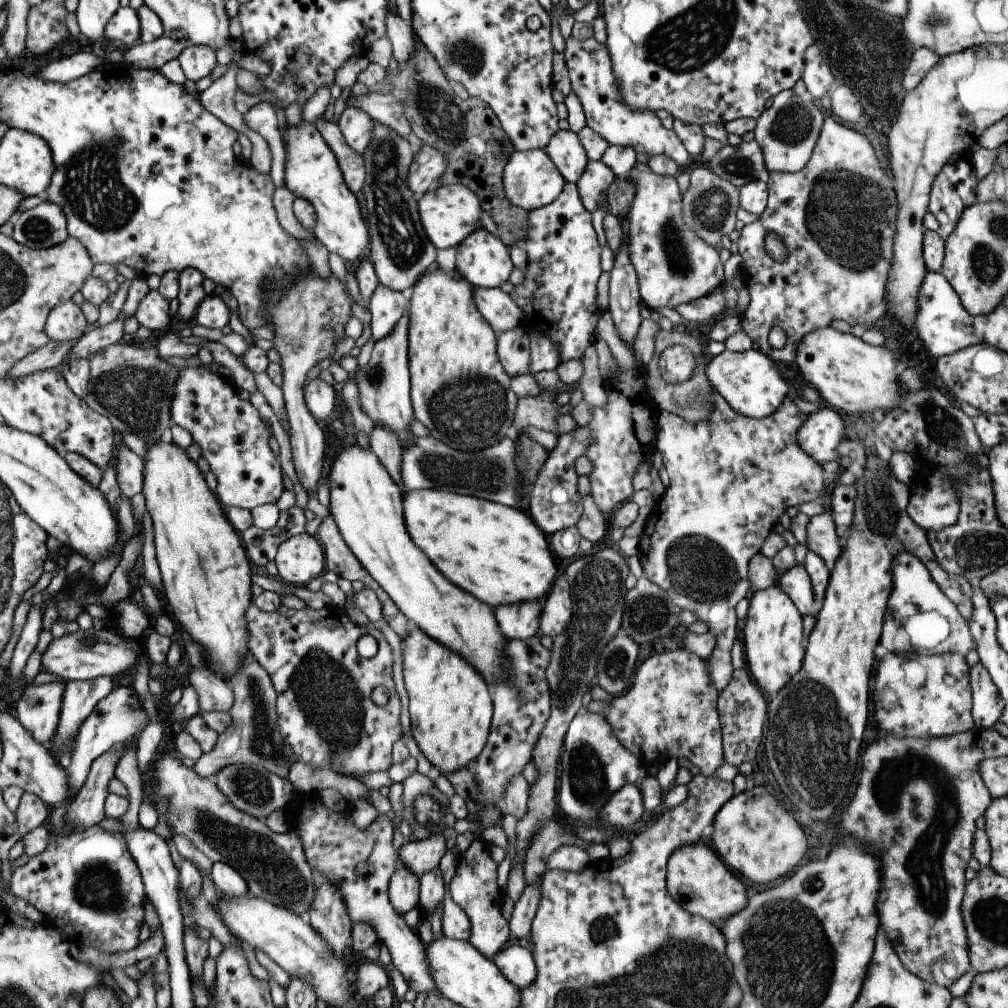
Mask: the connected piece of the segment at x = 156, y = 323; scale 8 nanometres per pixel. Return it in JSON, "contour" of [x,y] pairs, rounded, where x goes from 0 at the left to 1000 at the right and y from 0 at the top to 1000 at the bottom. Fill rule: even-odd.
{"contour":[[[149,288],[136,303],[132,315],[138,323],[149,328],[160,327],[169,322],[174,314],[169,314],[167,310],[168,299],[162,296],[156,288]]]}

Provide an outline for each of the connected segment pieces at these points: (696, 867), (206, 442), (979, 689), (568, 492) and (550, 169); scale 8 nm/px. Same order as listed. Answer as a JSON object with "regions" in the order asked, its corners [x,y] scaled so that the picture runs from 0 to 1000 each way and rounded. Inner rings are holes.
{"regions":[[[[689,835],[671,841],[661,855],[660,875],[664,889],[678,903],[706,915],[713,923],[718,911],[732,906],[739,899],[739,881],[743,879],[716,856],[700,835]]],[[[203,364],[176,365],[171,394],[169,417],[171,421],[188,429],[198,444],[207,465],[214,474],[212,492],[224,503],[248,507],[271,499],[282,484],[277,458],[265,441],[269,433],[267,421],[247,400],[235,395],[234,383],[215,369]]],[[[970,656],[960,663],[960,678],[964,690],[962,702],[968,722],[981,722],[987,718],[996,701],[989,682]]],[[[582,422],[571,423],[566,429],[557,430],[543,456],[537,463],[531,478],[526,482],[523,509],[539,530],[552,529],[570,523],[577,509],[577,492],[572,486],[572,473],[569,458],[579,450],[587,439],[587,429]]],[[[538,148],[509,150],[498,169],[501,196],[509,203],[525,210],[545,202],[558,189],[560,177]]]]}

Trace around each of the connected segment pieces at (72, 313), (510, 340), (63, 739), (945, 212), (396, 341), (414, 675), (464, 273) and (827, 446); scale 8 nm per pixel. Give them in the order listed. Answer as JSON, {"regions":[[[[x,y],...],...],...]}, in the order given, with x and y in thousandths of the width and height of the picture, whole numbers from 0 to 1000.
{"regions":[[[[70,297],[55,303],[46,313],[44,330],[49,338],[74,338],[86,327],[80,307]]],[[[514,323],[492,332],[492,352],[499,367],[506,373],[524,370],[526,339]]],[[[107,671],[64,677],[56,725],[49,738],[48,745],[52,753],[60,757],[62,744],[74,732],[78,719],[90,708],[94,698],[105,691],[114,680],[114,675]]],[[[961,148],[947,152],[942,155],[942,160],[938,162],[934,169],[928,174],[924,182],[924,188],[921,198],[921,209],[930,217],[932,226],[931,233],[938,240],[938,236],[948,225],[955,207],[962,205],[968,200],[968,181],[970,178],[966,175],[963,153]]],[[[402,310],[383,334],[371,339],[364,361],[354,364],[352,370],[348,372],[348,376],[355,385],[356,403],[360,406],[361,412],[364,412],[371,422],[380,422],[392,429],[398,446],[400,443],[405,443],[405,437],[410,435],[409,432],[404,430],[404,423],[410,416],[406,393],[404,326],[405,312]]],[[[408,621],[399,639],[399,675],[404,689],[407,710],[407,727],[416,746],[426,756],[430,768],[444,769],[458,763],[479,744],[488,711],[488,694],[485,681],[471,669],[453,649],[441,645],[438,639],[425,632],[418,624]]],[[[479,225],[466,230],[451,246],[450,266],[469,285],[494,285],[497,280],[504,277],[509,265],[504,246]]],[[[814,402],[811,409],[803,410],[789,430],[790,439],[811,460],[832,457],[832,444],[836,442],[837,421],[826,406]]]]}

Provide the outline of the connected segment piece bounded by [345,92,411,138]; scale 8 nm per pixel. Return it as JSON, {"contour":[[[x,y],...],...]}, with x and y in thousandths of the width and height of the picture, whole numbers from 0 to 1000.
{"contour":[[[367,91],[354,96],[346,95],[342,103],[343,106],[359,109],[367,118],[384,124],[400,137],[408,131],[397,101],[388,94]]]}

